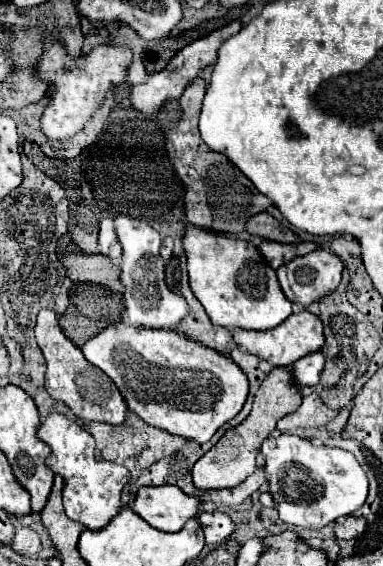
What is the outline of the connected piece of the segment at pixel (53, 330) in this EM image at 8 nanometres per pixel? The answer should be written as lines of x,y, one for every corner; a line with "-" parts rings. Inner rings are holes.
42,309
36,319
36,341
38,347
44,353
46,359
46,391
58,399
64,401
72,413
78,419
84,421
102,421
102,423
112,423
118,425
126,419
126,403
120,397
120,391
116,385
108,379
106,373
102,373
98,367
88,363
82,355
82,351
62,333
58,325
58,317
50,309

